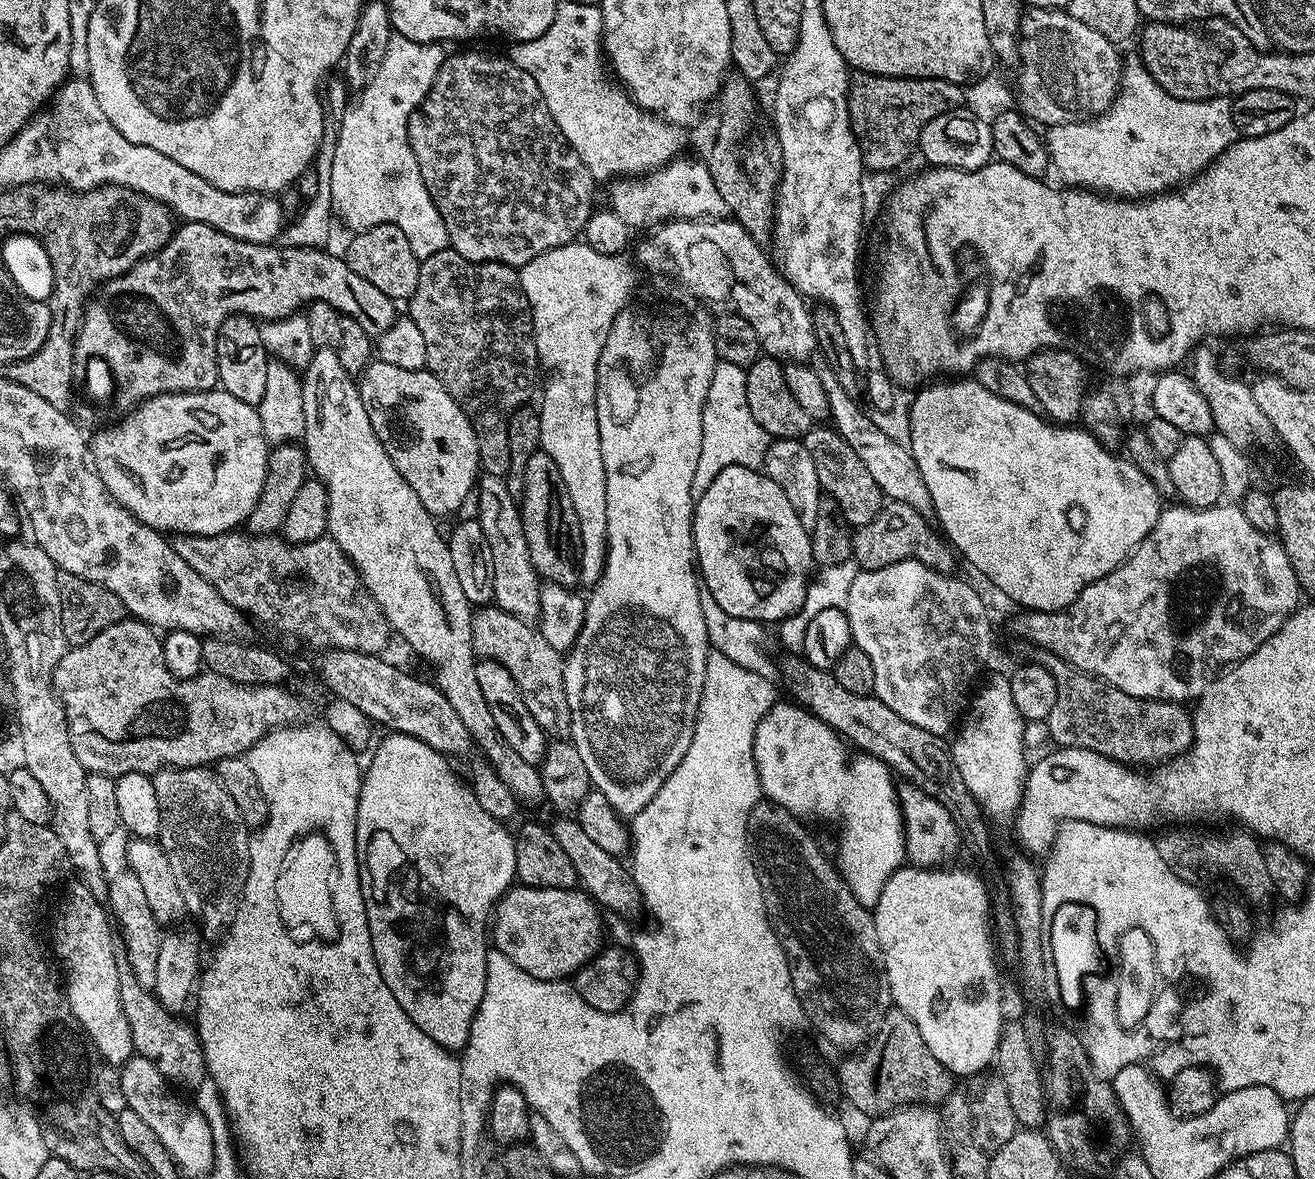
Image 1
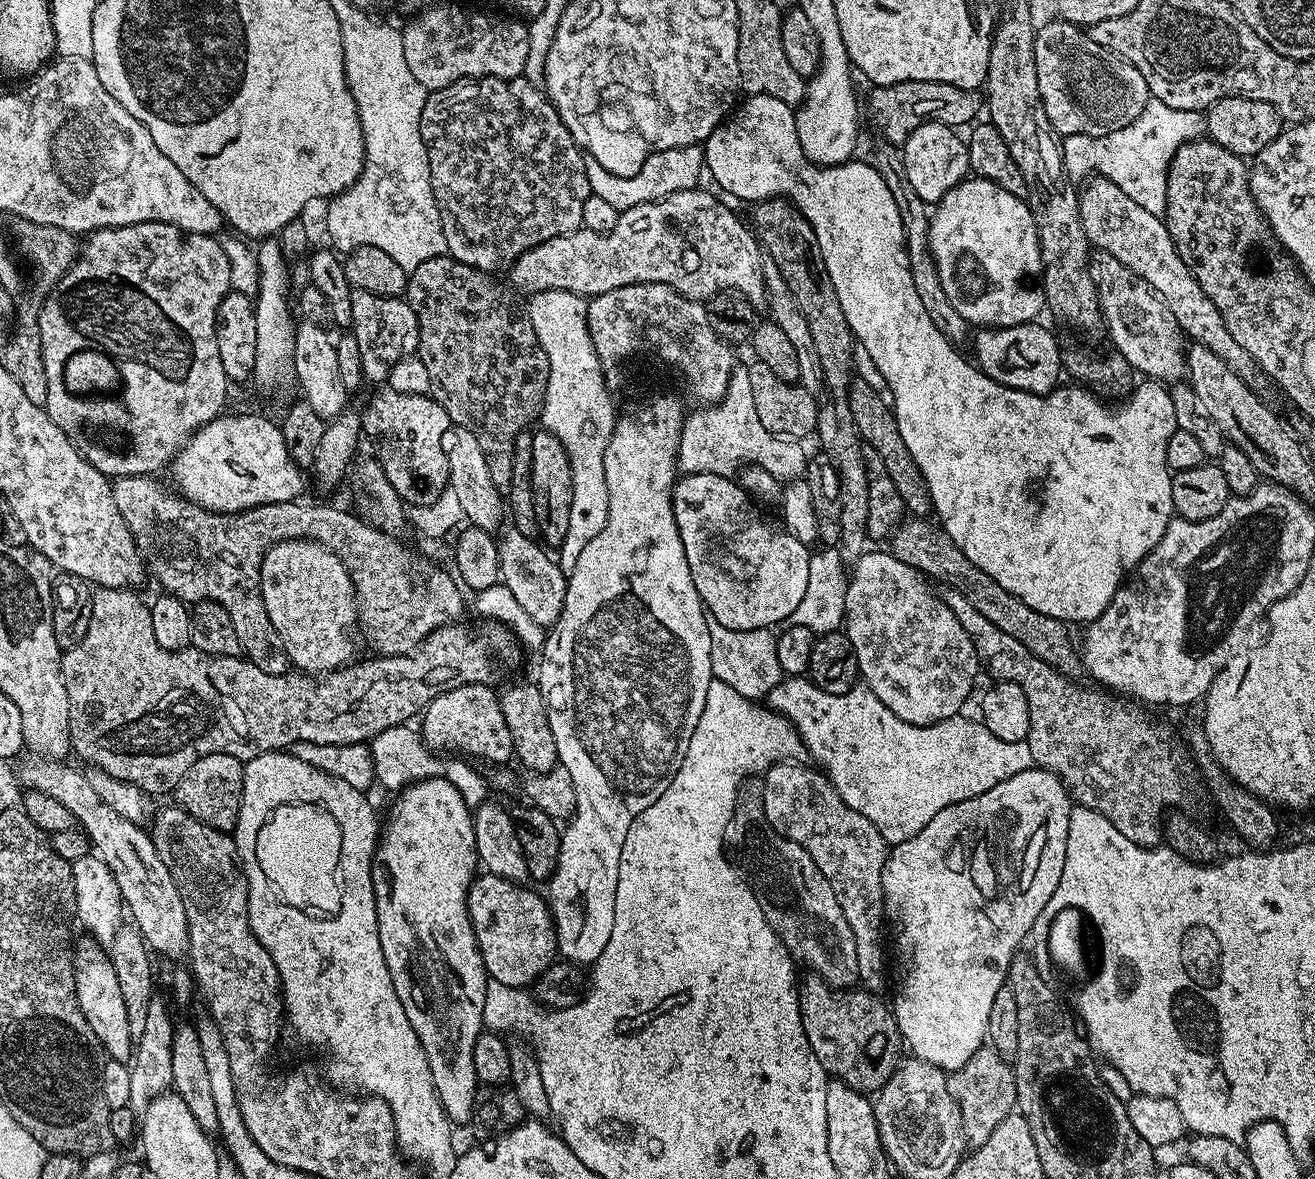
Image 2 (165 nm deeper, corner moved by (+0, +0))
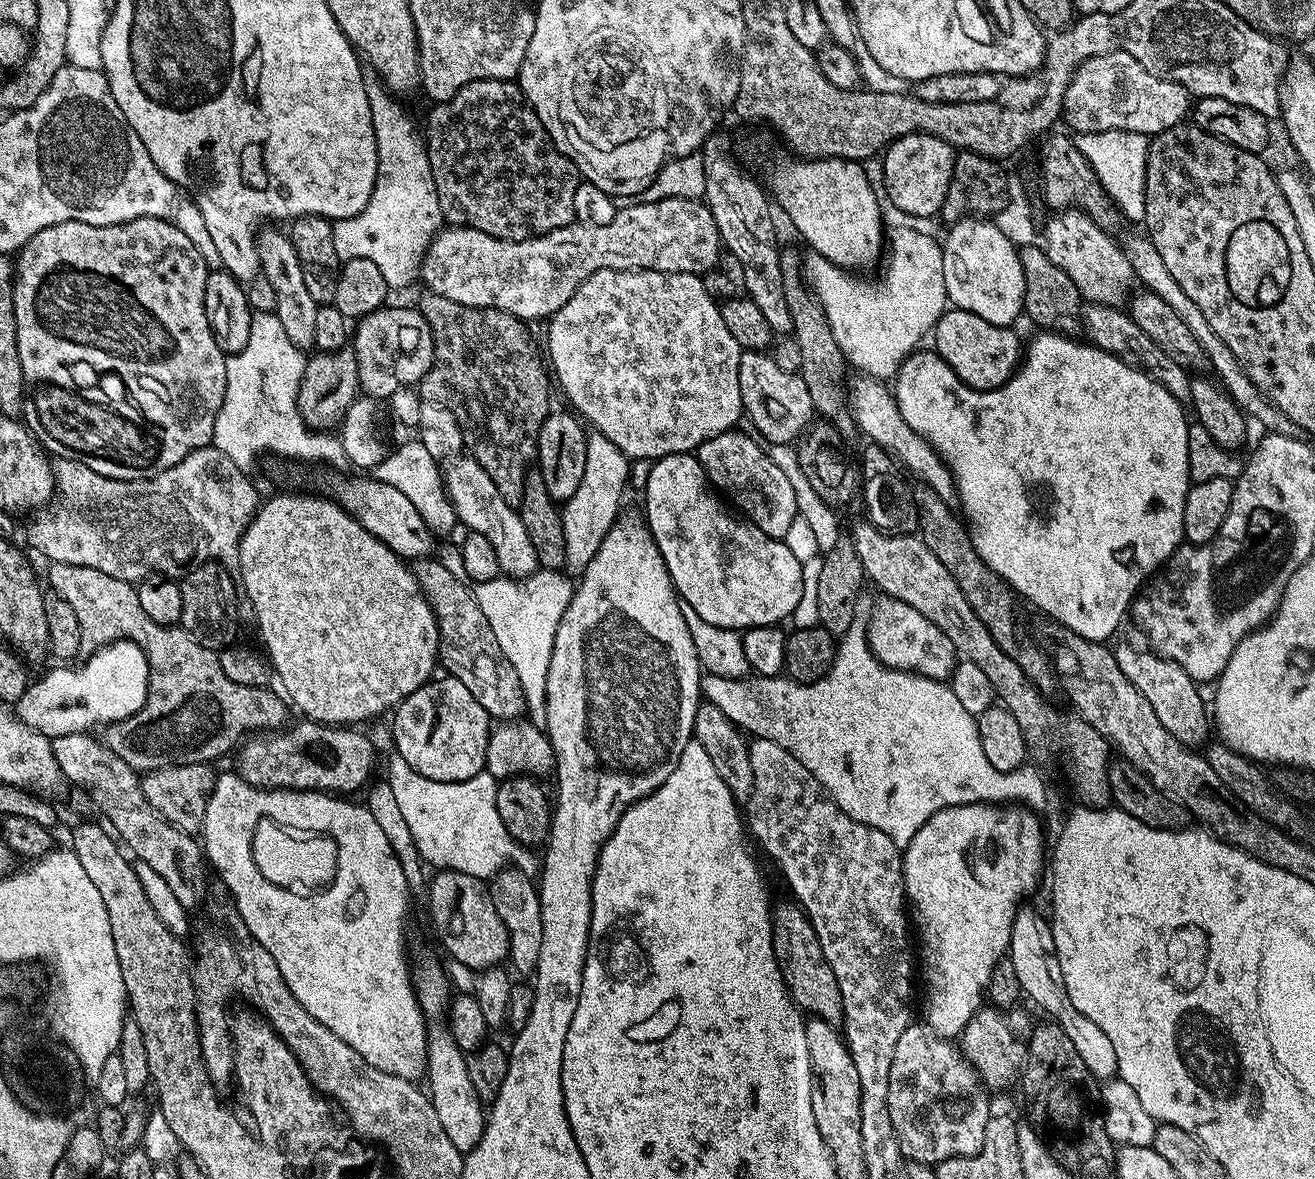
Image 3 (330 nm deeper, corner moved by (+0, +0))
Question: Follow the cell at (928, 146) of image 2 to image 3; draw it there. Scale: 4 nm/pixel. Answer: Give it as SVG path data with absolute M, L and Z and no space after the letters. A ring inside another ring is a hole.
M911 132L893 140L883 153L884 192L888 200L900 212L908 216L936 216L944 205L946 190L950 190L950 178L954 170L954 148L928 133Z

